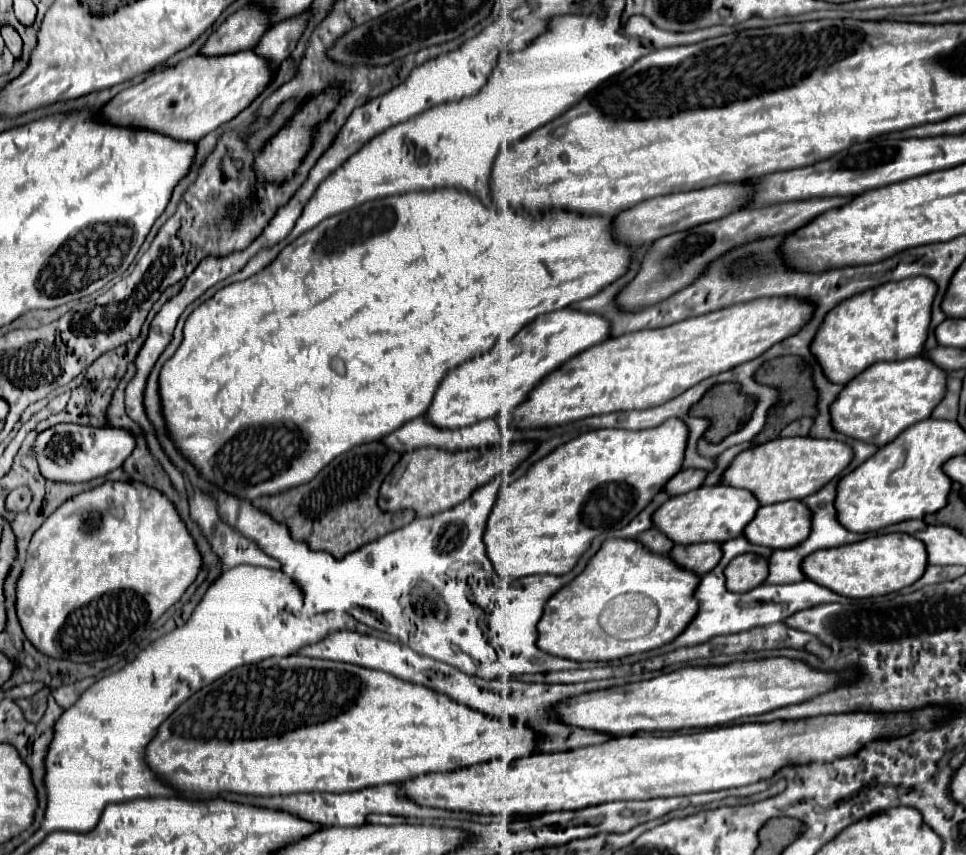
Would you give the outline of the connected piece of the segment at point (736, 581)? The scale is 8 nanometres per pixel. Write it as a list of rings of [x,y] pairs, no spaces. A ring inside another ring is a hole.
[[[740,554],[728,564],[724,574],[730,592],[748,592],[766,580],[768,560],[758,554]]]

